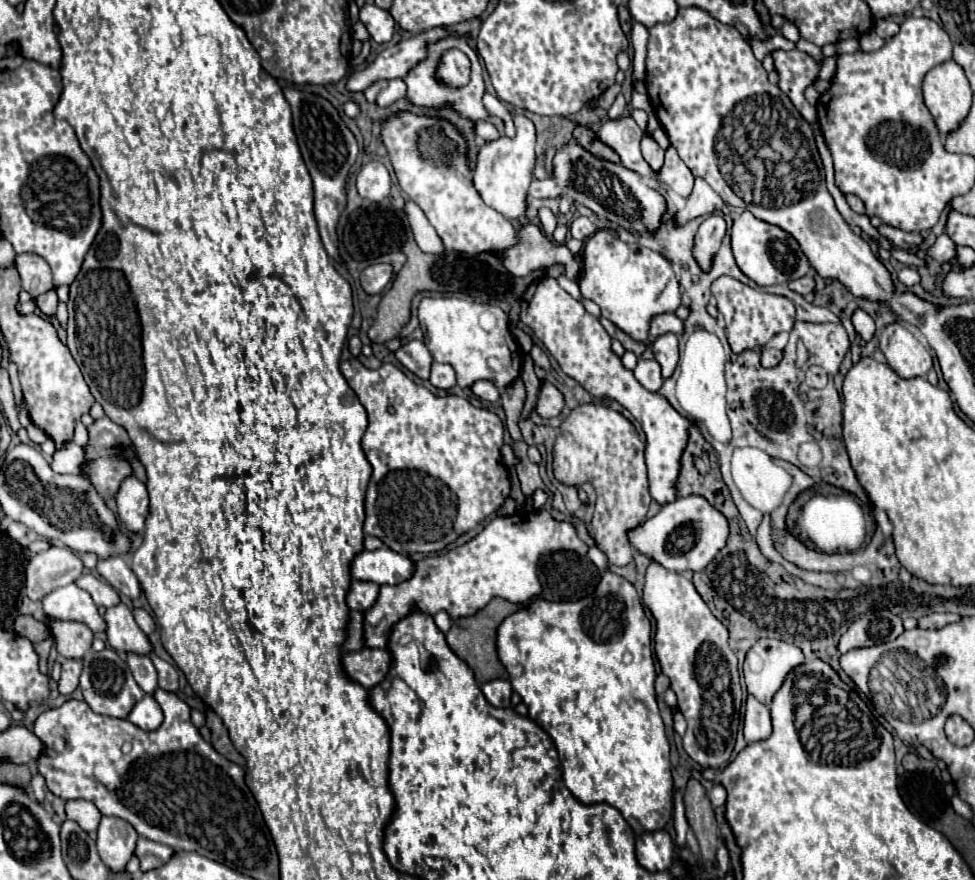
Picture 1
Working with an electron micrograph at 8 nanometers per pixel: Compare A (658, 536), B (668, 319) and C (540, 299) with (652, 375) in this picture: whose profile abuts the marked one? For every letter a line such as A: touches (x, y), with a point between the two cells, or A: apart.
A: apart
B: apart
C: touches (641, 384)

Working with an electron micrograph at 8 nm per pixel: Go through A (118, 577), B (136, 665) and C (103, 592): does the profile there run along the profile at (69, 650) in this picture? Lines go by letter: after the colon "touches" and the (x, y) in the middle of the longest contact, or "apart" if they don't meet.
A: apart
B: apart
C: apart

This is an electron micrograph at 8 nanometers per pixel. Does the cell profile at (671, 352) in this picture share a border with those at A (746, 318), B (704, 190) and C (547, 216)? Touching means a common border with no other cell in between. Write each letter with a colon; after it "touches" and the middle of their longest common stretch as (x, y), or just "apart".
A: apart
B: apart
C: apart

